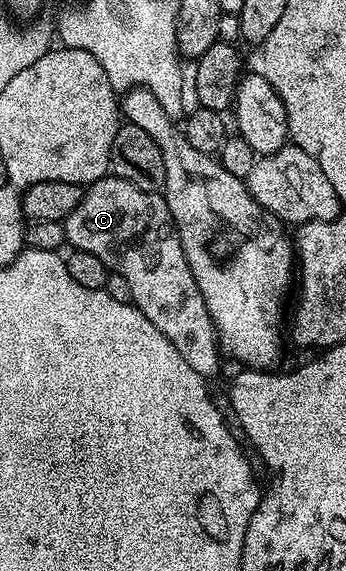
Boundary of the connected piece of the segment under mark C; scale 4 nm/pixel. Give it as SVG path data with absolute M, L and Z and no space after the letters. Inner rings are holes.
M112 175L100 177L98 181L94 181L82 192L79 207L75 207L75 211L71 211L71 215L65 218L65 240L73 249L79 251L91 251L91 255L99 255L99 259L103 259L103 263L109 269L110 273L118 273L123 275L123 279L127 279L127 287L131 287L131 302L136 305L139 311L143 311L143 315L147 315L147 319L151 319L151 323L155 323L155 327L159 327L159 331L163 331L163 335L167 335L167 339L171 339L175 351L179 351L179 355L187 363L190 374L196 375L201 379L210 379L217 373L217 368L221 365L222 350L219 348L217 340L217 330L213 327L213 320L207 311L207 303L203 303L203 295L199 291L199 283L195 283L195 275L191 275L191 267L187 263L187 255L183 255L183 247L179 243L179 235L175 223L171 219L171 211L167 207L164 196L161 193L148 193L139 187L135 187L135 183L127 183L127 179L119 179Z

